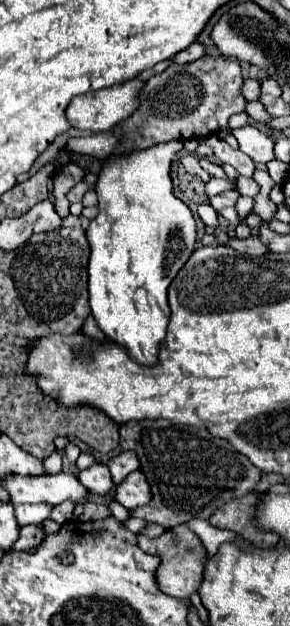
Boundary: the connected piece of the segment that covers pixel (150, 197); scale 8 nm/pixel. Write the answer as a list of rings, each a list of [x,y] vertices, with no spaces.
[[[172,140],[131,155],[111,157],[95,185],[99,195],[99,215],[87,229],[91,245],[91,315],[105,337],[119,343],[129,359],[143,367],[157,365],[159,345],[165,339],[171,315],[167,305],[167,287],[181,269],[181,263],[187,261],[183,255],[177,255],[177,263],[169,263],[169,267],[165,267],[165,251],[171,251],[173,239],[185,243],[185,251],[193,253],[197,249],[195,219],[189,207],[173,195],[169,177],[171,161],[183,144],[182,140]]]

